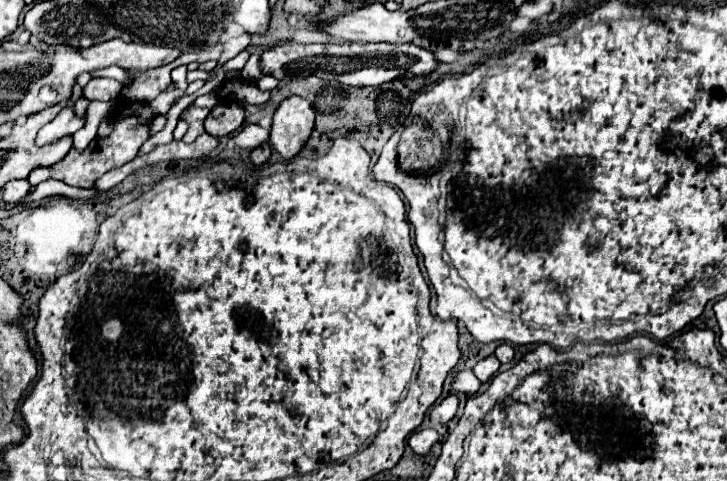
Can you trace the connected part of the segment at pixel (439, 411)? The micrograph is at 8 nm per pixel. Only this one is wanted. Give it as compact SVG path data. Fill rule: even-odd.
M450 394L438 406L432 408L430 420L432 420L432 424L446 424L448 420L454 418L456 410L458 410L458 398L456 398L456 394Z

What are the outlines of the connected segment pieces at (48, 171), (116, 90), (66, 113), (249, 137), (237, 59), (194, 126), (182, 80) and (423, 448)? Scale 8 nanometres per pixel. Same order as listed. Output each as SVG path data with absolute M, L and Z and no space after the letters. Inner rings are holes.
M126 118L124 122L114 124L114 130L112 130L112 134L110 134L108 138L98 138L98 140L96 140L96 152L88 152L88 154L80 156L80 152L72 148L72 150L70 150L60 162L56 162L54 166L40 168L40 170L32 170L28 182L30 182L32 186L38 186L40 182L52 178L52 180L62 180L62 182L68 184L68 186L90 188L92 182L94 182L96 178L100 178L100 174L104 174L104 172L108 172L108 170L112 170L112 168L116 168L116 166L122 166L122 164L126 164L126 162L130 162L130 160L136 158L140 146L142 146L142 144L148 140L148 136L150 136L150 134L148 134L148 126L150 126L150 124L140 124L140 122L136 122L134 118Z
M92 78L84 88L84 96L88 100L114 100L122 92L122 84L110 78Z
M64 108L52 122L42 126L36 136L36 146L52 144L60 138L72 136L76 130L80 130L86 124L86 116L76 116L72 108Z
M250 124L250 126L244 126L232 140L234 140L234 144L238 148L254 150L254 148L258 148L258 144L262 144L262 142L268 140L268 130L264 130L262 126Z
M243 50L237 56L235 56L233 59L226 62L222 66L222 69L225 72L230 71L230 70L241 71L249 57L250 57L250 53L246 50Z
M188 106L182 114L180 114L180 120L186 120L188 122L188 132L184 134L184 142L194 142L196 136L200 132L204 132L204 118L208 116L208 108L196 108L196 106Z
M182 65L171 72L171 79L173 82L177 84L177 87L181 90L185 90L188 87L186 74L187 74L187 66Z
M434 428L428 430L418 430L410 436L408 444L416 454L428 454L428 450L432 448L432 444L438 442L438 432Z

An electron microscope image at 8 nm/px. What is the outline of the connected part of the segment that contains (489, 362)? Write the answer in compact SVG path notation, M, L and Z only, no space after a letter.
M488 356L474 366L474 374L480 382L488 382L488 378L498 372L498 368L500 368L500 362L494 356Z

